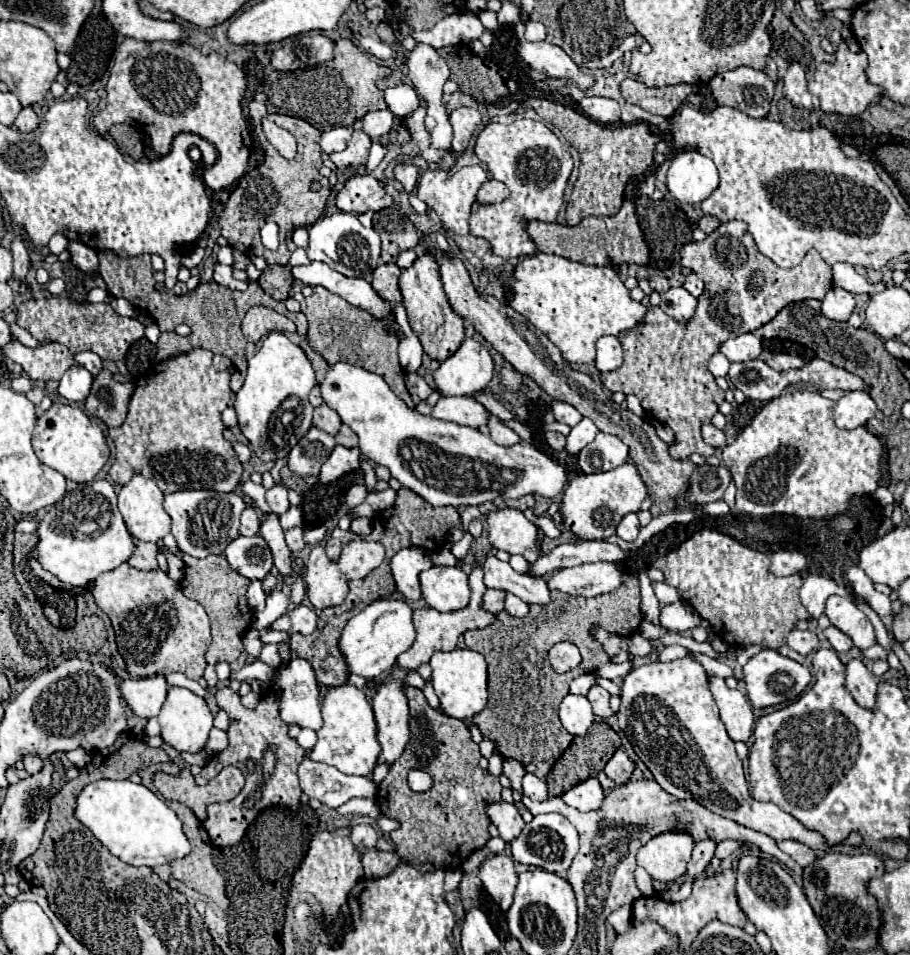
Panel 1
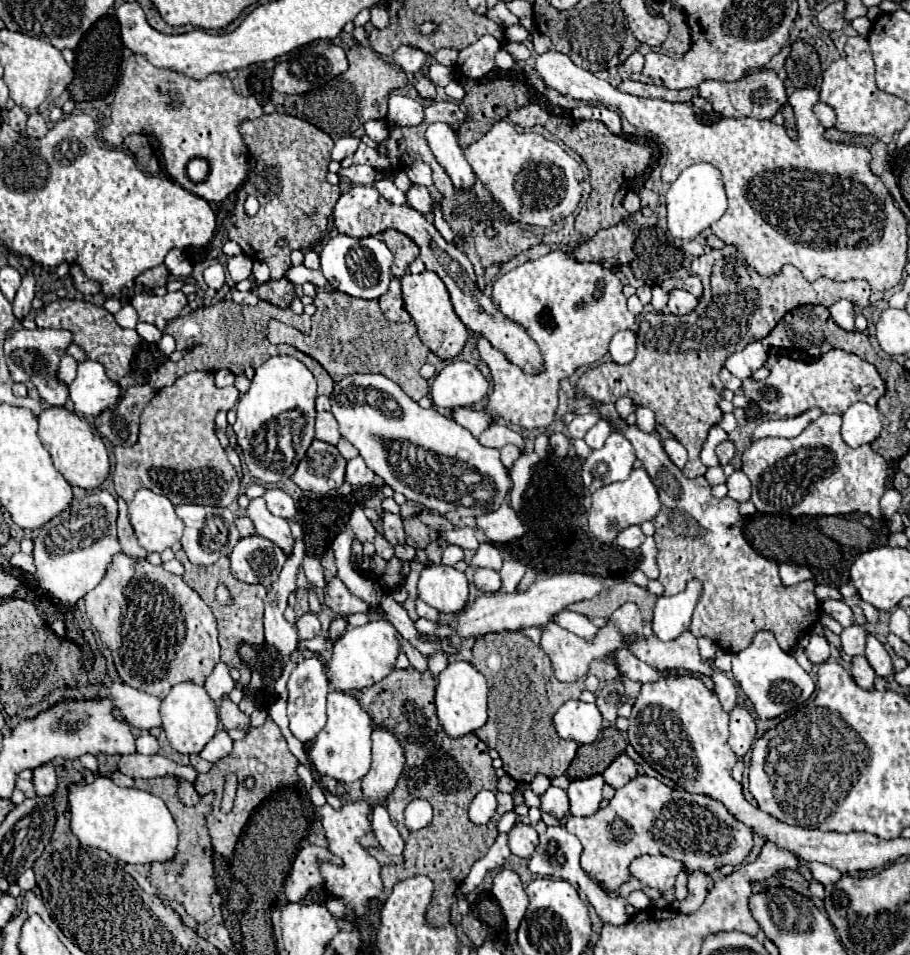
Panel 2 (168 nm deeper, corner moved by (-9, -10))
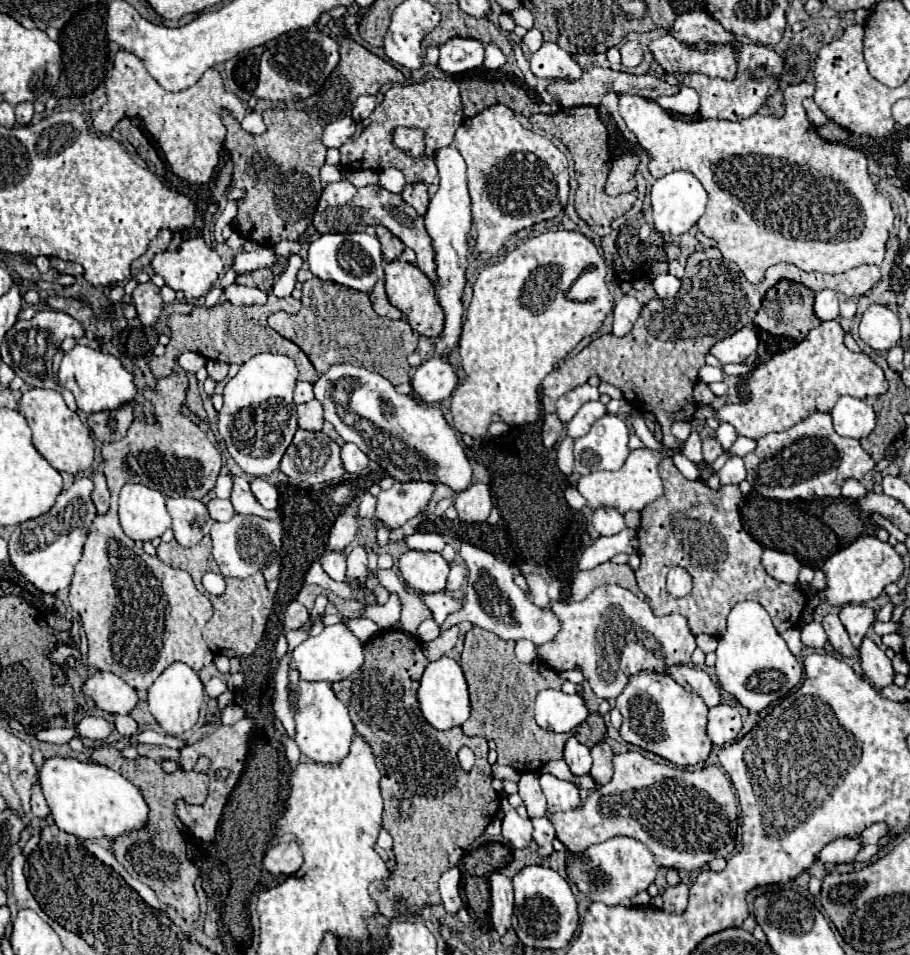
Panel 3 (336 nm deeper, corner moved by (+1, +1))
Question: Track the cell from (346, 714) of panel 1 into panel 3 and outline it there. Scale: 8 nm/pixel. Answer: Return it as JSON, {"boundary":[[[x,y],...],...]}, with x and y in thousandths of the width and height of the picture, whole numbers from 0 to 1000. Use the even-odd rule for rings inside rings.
{"boundary":[[[329,713],[324,721],[318,721],[318,738],[322,745],[322,753],[324,753],[322,774],[335,793],[340,793],[346,799],[368,801],[384,788],[384,780],[390,772],[390,763],[384,753],[381,740],[368,730],[362,715]]]}

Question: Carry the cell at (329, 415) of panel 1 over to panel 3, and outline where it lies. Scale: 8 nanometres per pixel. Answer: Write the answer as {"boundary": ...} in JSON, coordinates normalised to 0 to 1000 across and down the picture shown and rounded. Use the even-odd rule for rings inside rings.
{"boundary":[[[348,418],[326,424],[326,445],[335,451],[353,451],[355,447],[355,426]]]}

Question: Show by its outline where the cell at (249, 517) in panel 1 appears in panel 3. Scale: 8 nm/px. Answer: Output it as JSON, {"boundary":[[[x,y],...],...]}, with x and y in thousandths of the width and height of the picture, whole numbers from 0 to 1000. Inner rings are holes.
{"boundary":[[[234,520],[232,525],[227,525],[227,535],[230,535],[230,539],[232,539],[234,546],[252,546],[256,541],[256,537],[258,537],[252,523],[243,525],[238,520]]]}

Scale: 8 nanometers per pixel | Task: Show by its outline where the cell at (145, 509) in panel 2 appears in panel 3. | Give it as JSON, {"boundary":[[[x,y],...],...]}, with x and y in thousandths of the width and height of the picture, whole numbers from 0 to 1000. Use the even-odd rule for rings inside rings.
{"boundary":[[[137,508],[131,518],[131,548],[146,566],[168,566],[188,552],[181,520],[159,508]]]}

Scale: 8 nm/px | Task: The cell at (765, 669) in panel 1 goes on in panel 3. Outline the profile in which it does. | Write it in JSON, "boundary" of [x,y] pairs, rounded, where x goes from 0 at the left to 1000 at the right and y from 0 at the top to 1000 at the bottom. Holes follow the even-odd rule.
{"boundary":[[[814,629],[799,644],[799,661],[790,667],[786,707],[799,726],[803,726],[823,745],[836,745],[847,734],[863,730],[880,715],[882,698],[867,682],[863,669],[854,663],[845,642],[832,629]]]}

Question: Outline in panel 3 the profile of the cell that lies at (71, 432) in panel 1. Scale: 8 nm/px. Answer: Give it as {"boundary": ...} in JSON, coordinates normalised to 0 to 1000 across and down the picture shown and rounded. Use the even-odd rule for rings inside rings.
{"boundary":[[[30,407],[23,418],[21,418],[21,432],[30,439],[32,447],[36,449],[36,466],[38,470],[49,479],[49,483],[54,483],[63,493],[71,493],[71,495],[89,495],[93,491],[100,489],[102,485],[102,460],[100,460],[100,451],[89,443],[87,435],[82,430],[76,430],[76,426],[69,420],[69,414],[60,407]]]}

